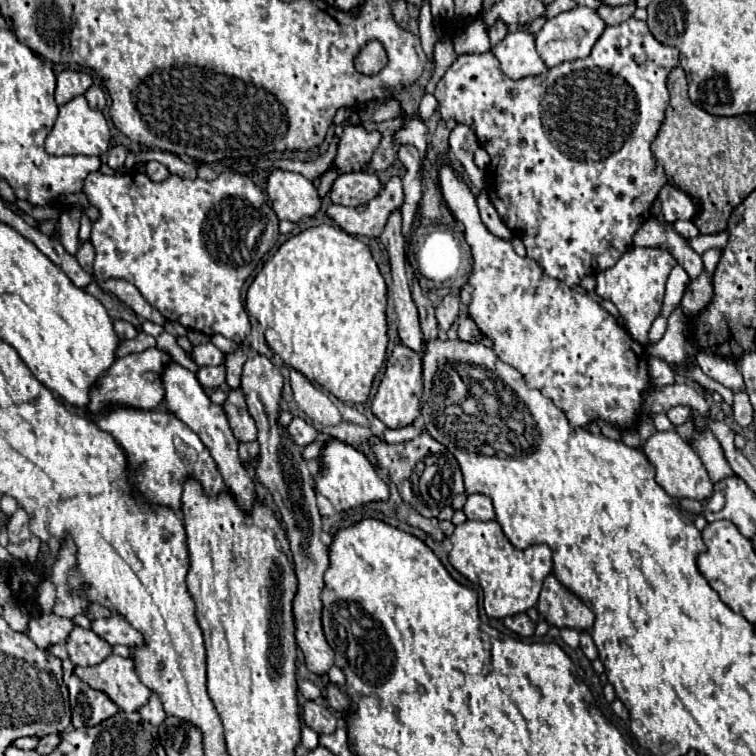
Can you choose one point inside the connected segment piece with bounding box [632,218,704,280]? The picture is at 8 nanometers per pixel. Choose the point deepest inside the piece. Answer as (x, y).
(651, 233)

